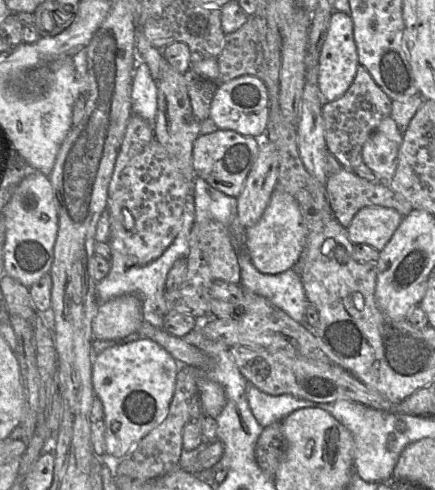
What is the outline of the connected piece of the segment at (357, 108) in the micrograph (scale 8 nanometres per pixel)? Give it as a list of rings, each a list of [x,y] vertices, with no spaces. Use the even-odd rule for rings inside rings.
[[[360,65],[351,86],[344,95],[337,100],[322,104],[327,149],[338,159],[342,168],[368,181],[379,182],[379,178],[363,161],[362,148],[381,121],[390,116],[391,108],[392,100],[377,85],[370,73]]]

